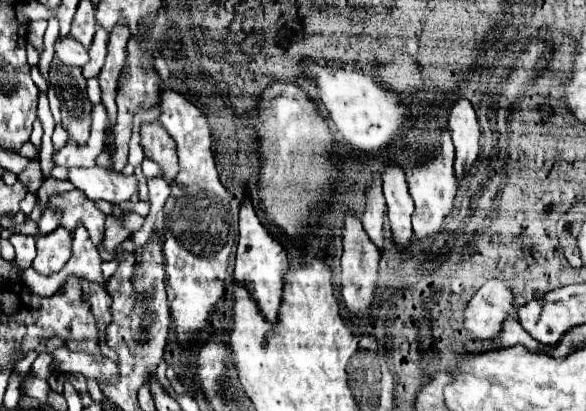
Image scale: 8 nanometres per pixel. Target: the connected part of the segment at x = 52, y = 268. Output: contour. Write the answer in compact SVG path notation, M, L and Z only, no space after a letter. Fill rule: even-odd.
M56 228L52 234L36 238L36 258L32 268L44 276L62 270L62 266L70 258L72 248L72 234L64 228Z

